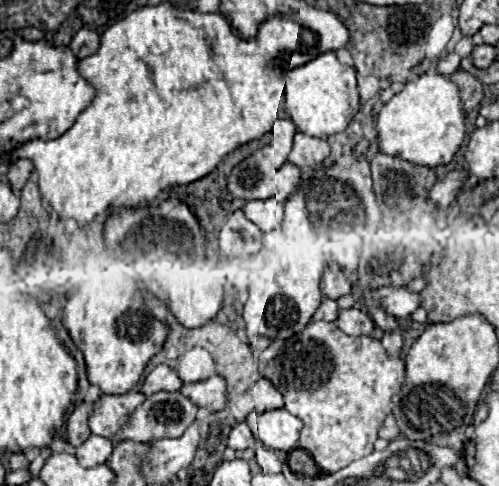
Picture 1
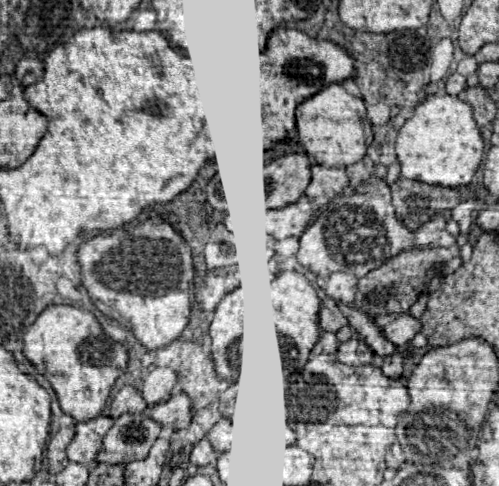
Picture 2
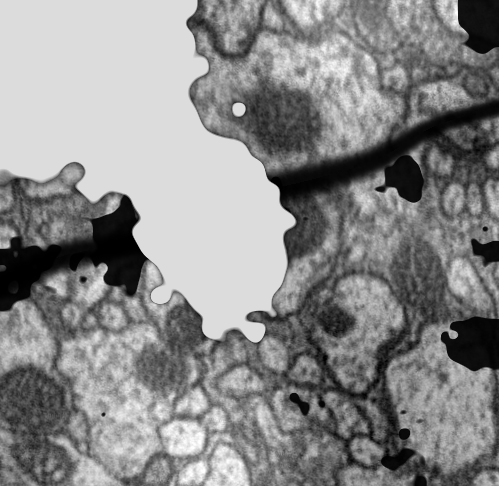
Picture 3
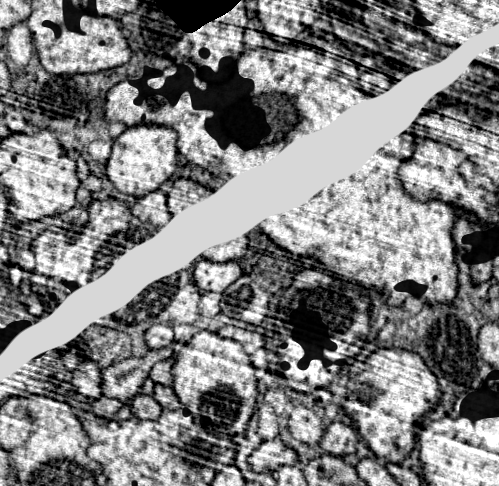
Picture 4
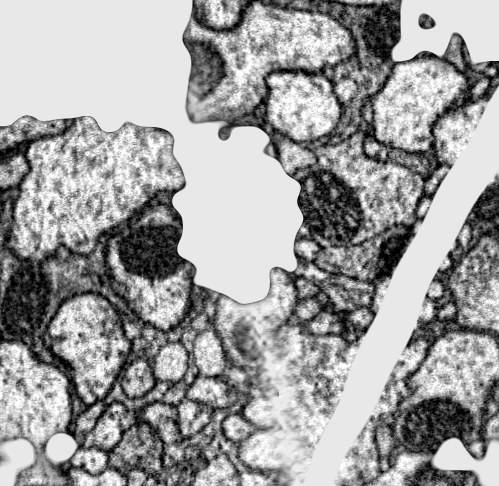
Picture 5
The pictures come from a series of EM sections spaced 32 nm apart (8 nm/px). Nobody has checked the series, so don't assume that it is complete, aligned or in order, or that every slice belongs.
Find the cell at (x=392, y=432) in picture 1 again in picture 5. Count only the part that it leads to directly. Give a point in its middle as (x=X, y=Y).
(x=387, y=443)

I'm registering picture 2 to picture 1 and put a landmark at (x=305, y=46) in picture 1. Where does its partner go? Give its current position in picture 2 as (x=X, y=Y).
(x=311, y=79)

